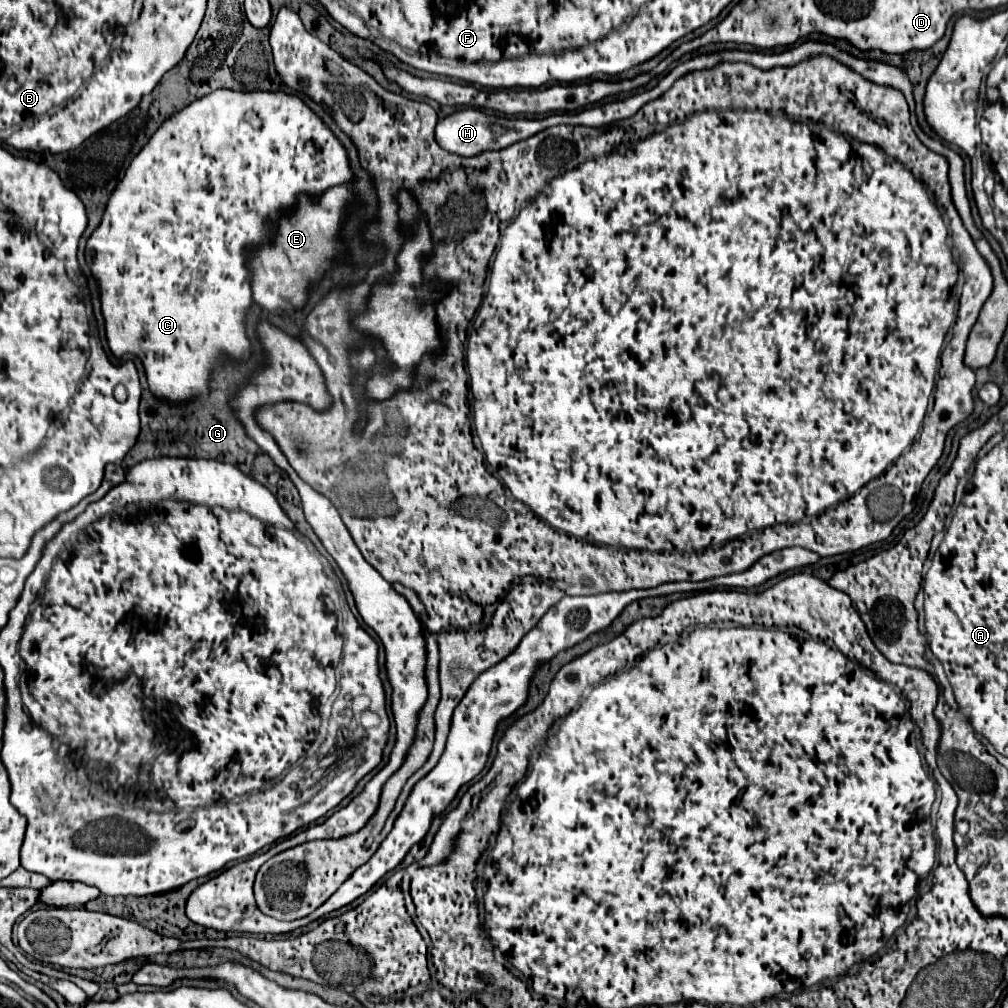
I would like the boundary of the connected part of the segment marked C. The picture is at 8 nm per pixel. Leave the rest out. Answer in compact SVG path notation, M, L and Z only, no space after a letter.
M217 90L209 96L203 96L189 106L185 106L179 114L171 116L147 142L147 146L133 158L129 170L125 172L119 186L113 190L107 210L99 228L91 234L87 242L87 262L91 266L93 276L101 286L101 308L105 316L107 344L115 357L120 358L126 353L137 354L145 366L147 380L151 392L159 398L171 402L185 402L197 394L207 392L207 378L213 366L221 364L225 356L231 358L247 358L249 356L249 340L245 336L245 312L251 306L251 284L249 272L245 266L245 248L263 242L265 230L275 228L275 220L281 212L287 212L297 194L305 192L311 196L319 196L323 190L335 184L345 184L351 180L351 168L345 156L343 146L331 134L331 130L323 124L323 120L297 96L281 94L281 92L231 92Z

